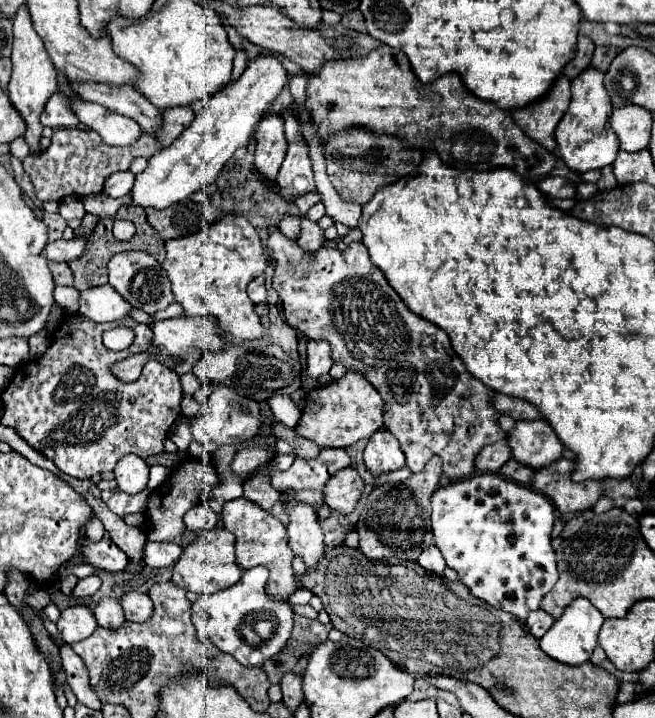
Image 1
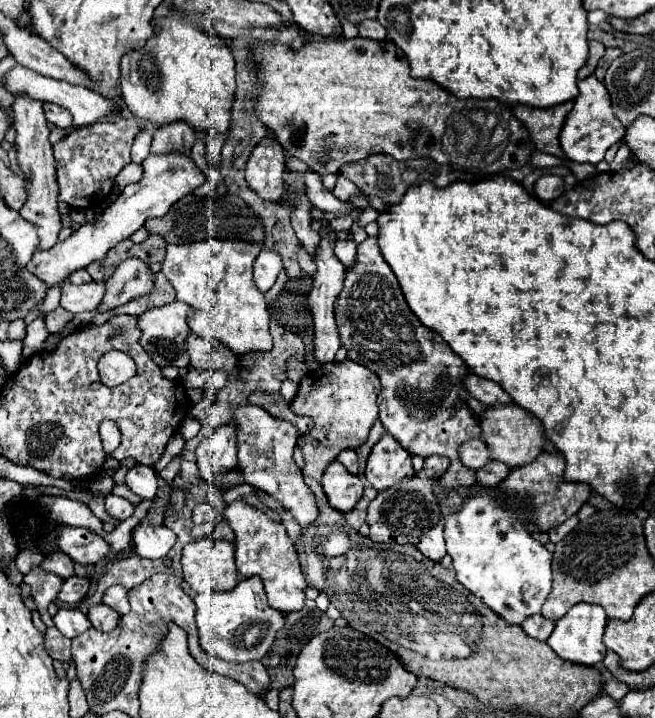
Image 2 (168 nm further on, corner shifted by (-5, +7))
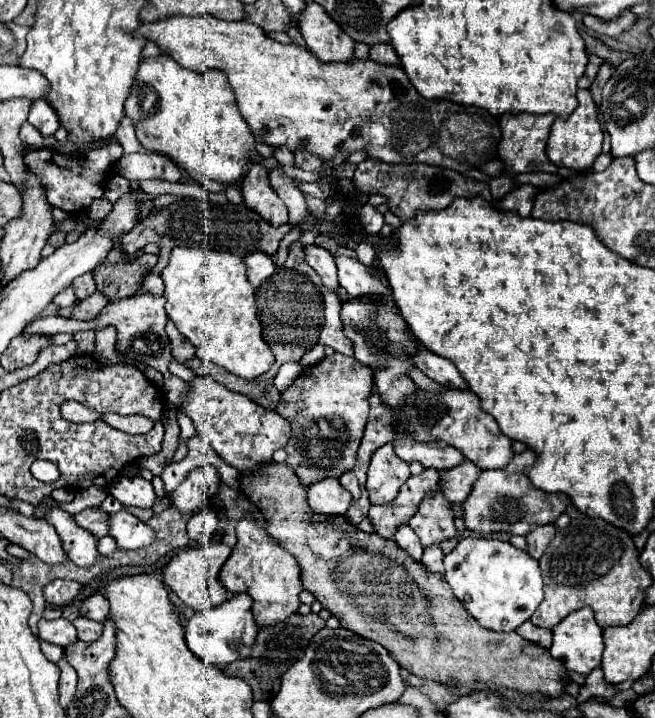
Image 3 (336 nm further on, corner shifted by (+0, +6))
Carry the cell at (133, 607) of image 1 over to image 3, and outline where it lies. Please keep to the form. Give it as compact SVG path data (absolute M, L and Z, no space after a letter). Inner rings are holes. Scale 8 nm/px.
M94 593L80 605L80 615L94 621L104 621L108 615L108 601L102 593Z

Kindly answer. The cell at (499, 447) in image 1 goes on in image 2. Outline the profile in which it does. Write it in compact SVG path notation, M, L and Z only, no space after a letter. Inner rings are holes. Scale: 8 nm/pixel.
M483 440L463 442L463 446L459 448L459 456L467 468L475 470L479 470L479 466L485 466L485 462L491 462L491 450L487 450L487 444Z

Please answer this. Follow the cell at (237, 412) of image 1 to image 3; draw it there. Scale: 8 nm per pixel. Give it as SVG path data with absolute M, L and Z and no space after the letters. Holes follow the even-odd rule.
M198 467L188 473L182 485L178 485L170 499L170 505L182 515L194 515L202 505L214 497L218 489L218 473L214 467Z

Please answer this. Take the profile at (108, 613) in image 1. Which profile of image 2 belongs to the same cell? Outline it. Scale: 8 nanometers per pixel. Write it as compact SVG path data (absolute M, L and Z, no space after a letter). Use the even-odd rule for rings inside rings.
M97 604L89 610L89 620L91 624L97 628L97 630L103 630L103 632L111 632L117 624L119 624L119 614L115 610L111 610L109 606L103 606L103 604Z

